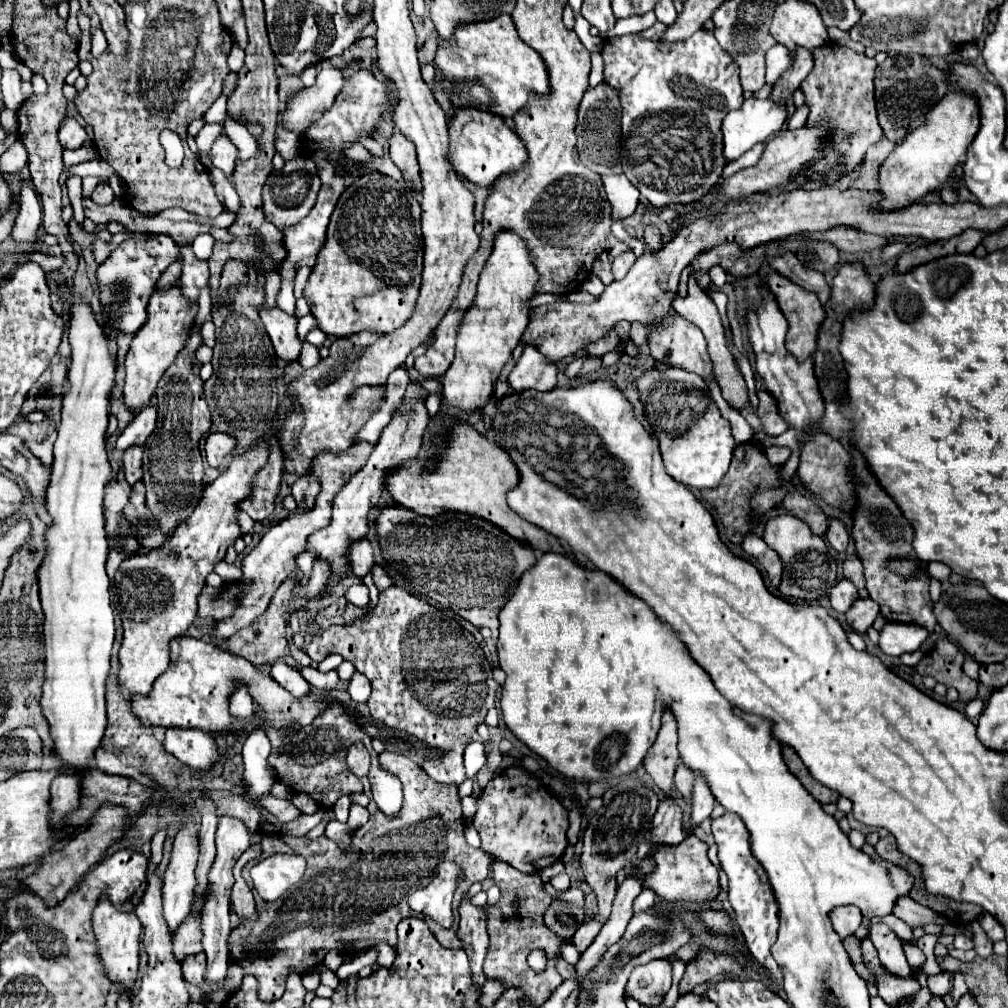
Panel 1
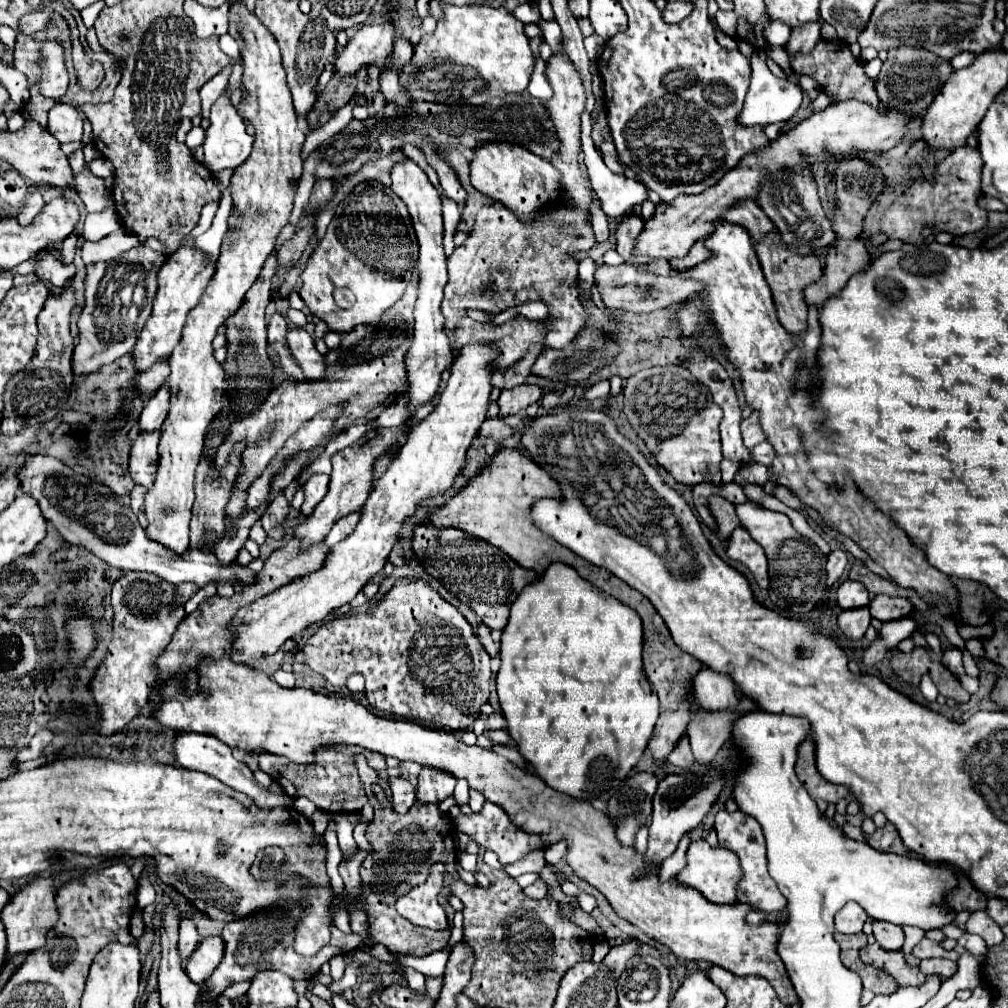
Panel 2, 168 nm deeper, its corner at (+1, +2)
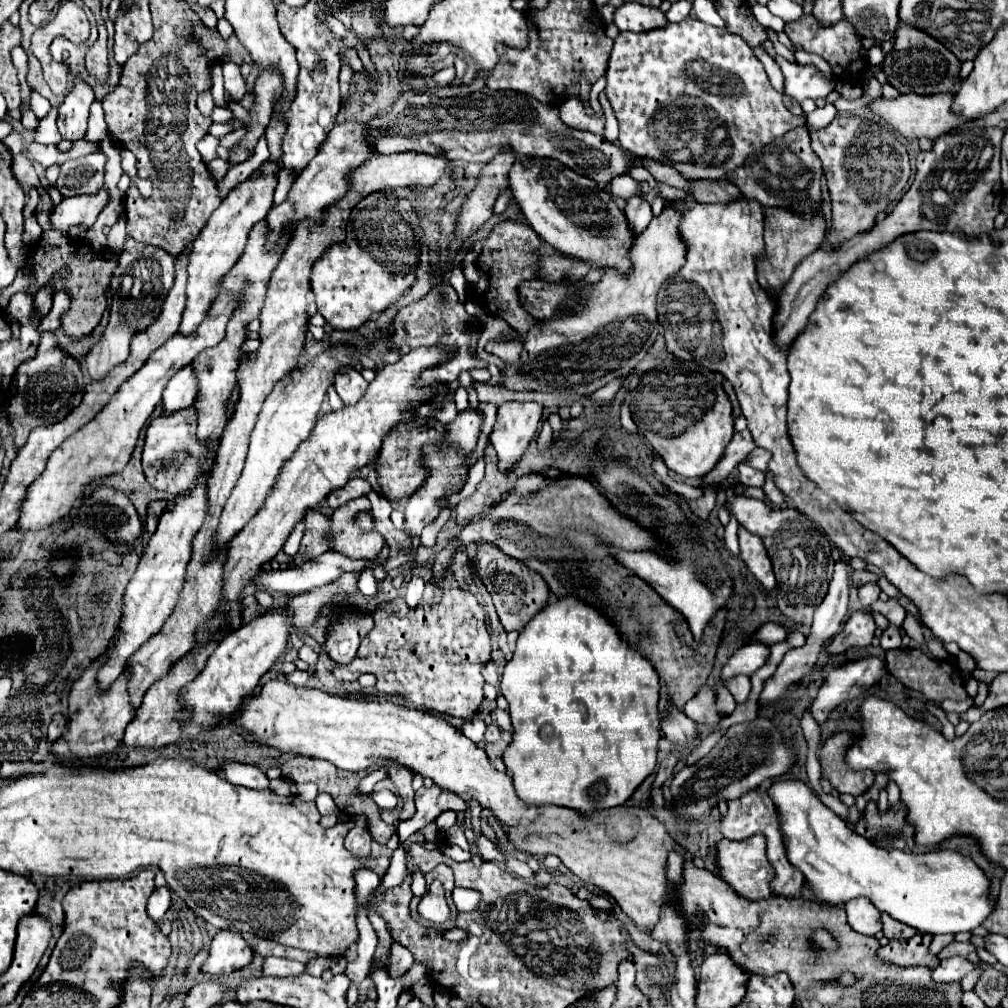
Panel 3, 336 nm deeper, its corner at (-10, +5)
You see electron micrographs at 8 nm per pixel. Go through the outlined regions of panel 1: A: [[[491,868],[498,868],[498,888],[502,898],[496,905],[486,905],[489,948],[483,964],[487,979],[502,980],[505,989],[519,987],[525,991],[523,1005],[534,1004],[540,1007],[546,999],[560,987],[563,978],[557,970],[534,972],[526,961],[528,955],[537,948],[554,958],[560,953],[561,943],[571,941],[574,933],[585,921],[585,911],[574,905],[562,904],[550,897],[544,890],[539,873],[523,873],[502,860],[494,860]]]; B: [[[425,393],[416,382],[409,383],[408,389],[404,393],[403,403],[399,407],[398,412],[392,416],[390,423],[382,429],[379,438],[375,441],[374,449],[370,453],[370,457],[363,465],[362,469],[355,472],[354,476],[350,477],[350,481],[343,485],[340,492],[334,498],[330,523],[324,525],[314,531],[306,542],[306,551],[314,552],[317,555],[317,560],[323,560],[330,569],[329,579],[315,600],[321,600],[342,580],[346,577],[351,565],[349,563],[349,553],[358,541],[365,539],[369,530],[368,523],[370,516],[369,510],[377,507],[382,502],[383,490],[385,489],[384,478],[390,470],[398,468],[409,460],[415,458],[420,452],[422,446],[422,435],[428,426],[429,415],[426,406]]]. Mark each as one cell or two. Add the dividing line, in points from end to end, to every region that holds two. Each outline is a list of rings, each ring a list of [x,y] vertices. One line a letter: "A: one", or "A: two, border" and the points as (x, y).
A: two, border (553, 900), (546, 908), (542, 921), (563, 941)
B: one

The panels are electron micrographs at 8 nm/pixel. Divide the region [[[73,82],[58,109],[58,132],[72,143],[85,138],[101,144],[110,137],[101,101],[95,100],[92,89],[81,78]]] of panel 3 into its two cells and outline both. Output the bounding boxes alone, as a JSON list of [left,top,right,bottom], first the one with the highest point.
[[57,78,95,142],[85,100,109,144]]

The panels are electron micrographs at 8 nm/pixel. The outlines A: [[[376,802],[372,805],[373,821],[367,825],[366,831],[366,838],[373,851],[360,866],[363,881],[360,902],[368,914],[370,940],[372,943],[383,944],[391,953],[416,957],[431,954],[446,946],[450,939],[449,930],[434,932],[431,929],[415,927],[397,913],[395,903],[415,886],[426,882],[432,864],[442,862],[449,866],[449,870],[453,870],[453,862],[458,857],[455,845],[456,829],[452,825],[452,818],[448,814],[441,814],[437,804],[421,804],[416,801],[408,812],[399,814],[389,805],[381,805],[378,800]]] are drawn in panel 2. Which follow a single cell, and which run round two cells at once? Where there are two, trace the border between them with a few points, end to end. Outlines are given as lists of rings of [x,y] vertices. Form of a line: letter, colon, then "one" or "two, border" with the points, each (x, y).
A: one

